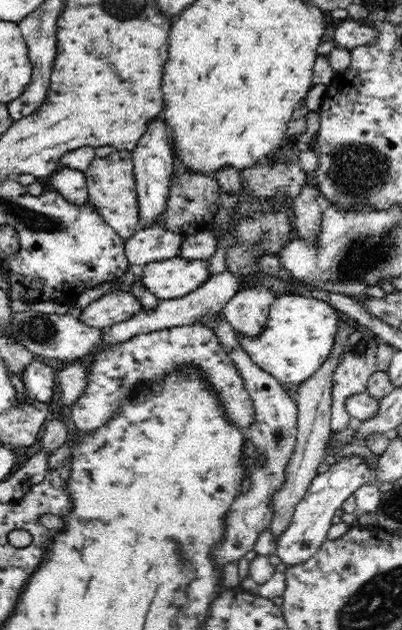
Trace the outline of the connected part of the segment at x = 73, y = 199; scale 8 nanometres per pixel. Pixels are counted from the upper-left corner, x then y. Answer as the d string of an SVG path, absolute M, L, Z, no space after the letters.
M60 167L52 174L52 185L55 191L74 205L89 203L86 176L83 174L83 171L76 171L69 167Z

